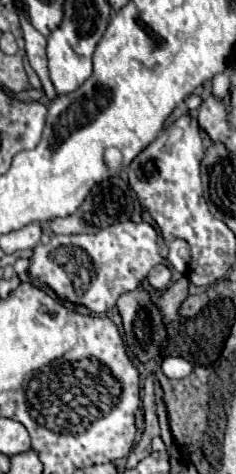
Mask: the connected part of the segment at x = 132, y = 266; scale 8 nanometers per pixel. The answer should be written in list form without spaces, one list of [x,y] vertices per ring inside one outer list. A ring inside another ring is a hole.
[[[115,223],[111,227],[101,229],[99,233],[93,235],[53,235],[47,245],[35,245],[33,255],[31,255],[31,265],[29,265],[29,275],[39,279],[43,285],[47,285],[57,297],[73,303],[73,305],[83,305],[87,307],[93,315],[105,315],[109,309],[115,307],[117,299],[123,293],[135,291],[145,279],[151,267],[163,263],[159,251],[157,251],[157,231],[147,225],[147,223]]]

